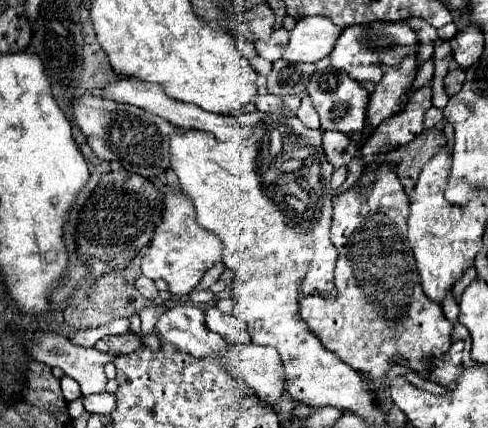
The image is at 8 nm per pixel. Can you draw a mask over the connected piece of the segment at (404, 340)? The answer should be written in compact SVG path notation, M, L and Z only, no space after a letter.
M378 165L378 179L370 187L370 191L358 193L358 187L350 187L346 193L334 197L334 217L332 217L332 239L338 249L336 263L336 287L338 295L332 299L324 299L320 295L310 295L300 299L300 317L306 321L308 331L312 331L326 349L336 353L344 363L352 369L364 373L374 381L374 387L380 387L380 381L386 379L386 373L398 361L392 357L400 357L410 363L420 377L428 379L432 357L442 357L452 341L452 323L444 317L442 305L426 299L420 275L416 269L414 253L408 243L408 215L410 205L404 193L400 179L396 177L396 169L392 165Z

